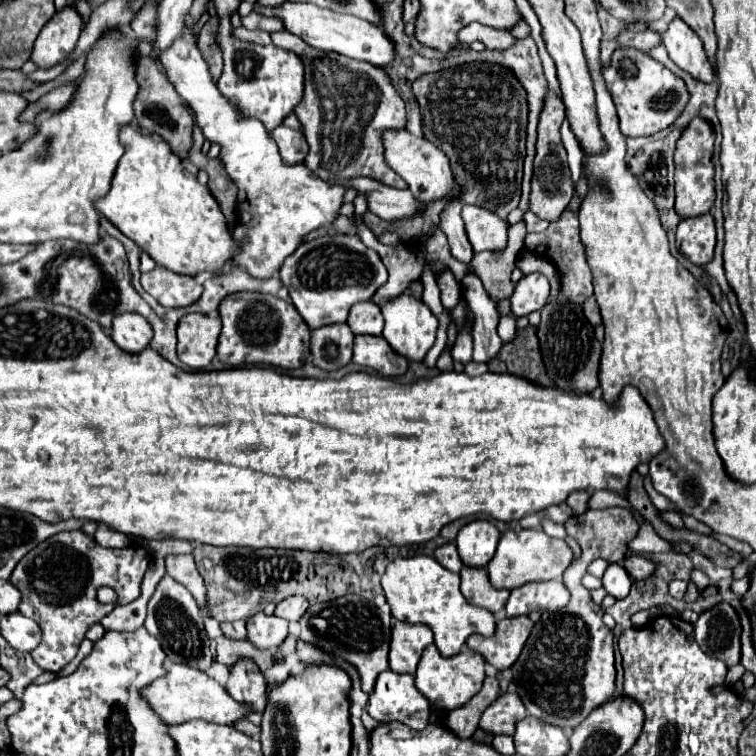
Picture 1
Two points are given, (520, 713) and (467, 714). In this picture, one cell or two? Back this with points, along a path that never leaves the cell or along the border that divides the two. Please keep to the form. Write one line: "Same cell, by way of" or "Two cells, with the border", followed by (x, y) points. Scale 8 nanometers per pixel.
Two cells, with the border (479, 728), (482, 713), (489, 706), (492, 706), (492, 703), (495, 703), (496, 699), (501, 695)

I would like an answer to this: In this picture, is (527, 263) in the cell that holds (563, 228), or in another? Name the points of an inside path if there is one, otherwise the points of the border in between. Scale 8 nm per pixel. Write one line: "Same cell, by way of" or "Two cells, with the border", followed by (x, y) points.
Two cells, with the border (522, 251), (534, 253), (534, 255), (550, 261), (556, 267), (556, 271), (558, 271), (560, 276), (560, 295)

